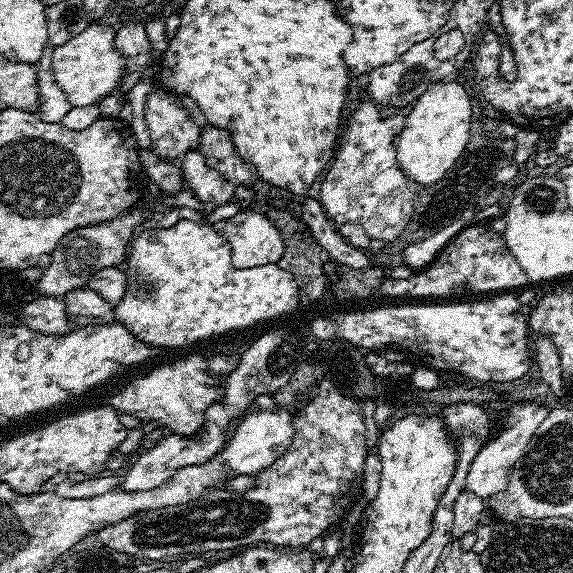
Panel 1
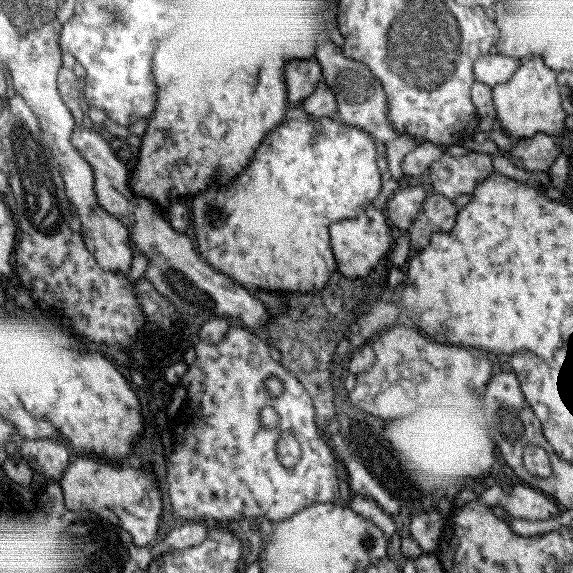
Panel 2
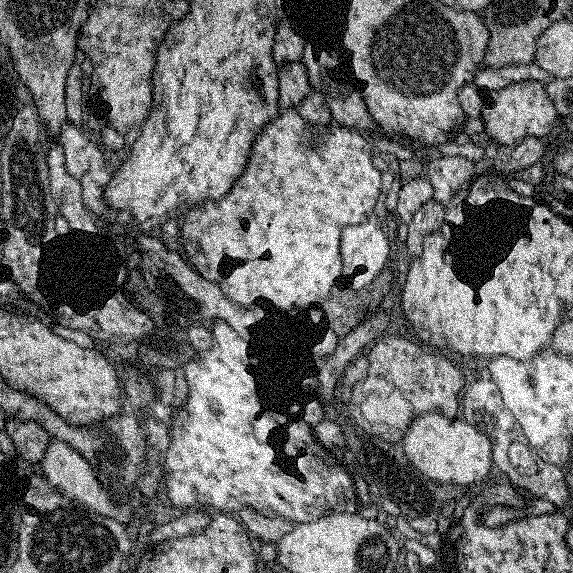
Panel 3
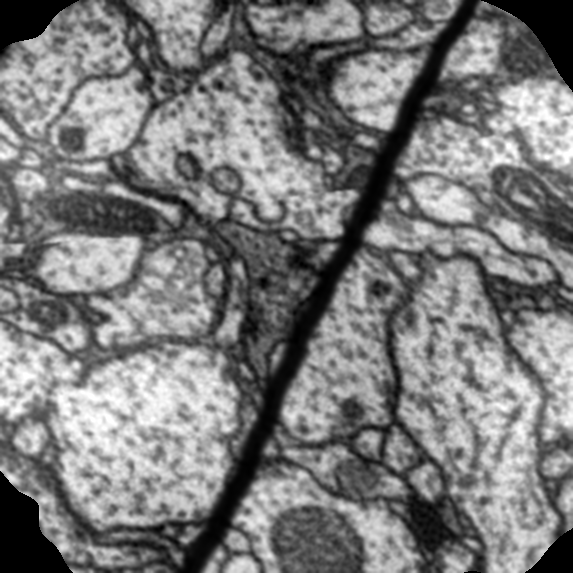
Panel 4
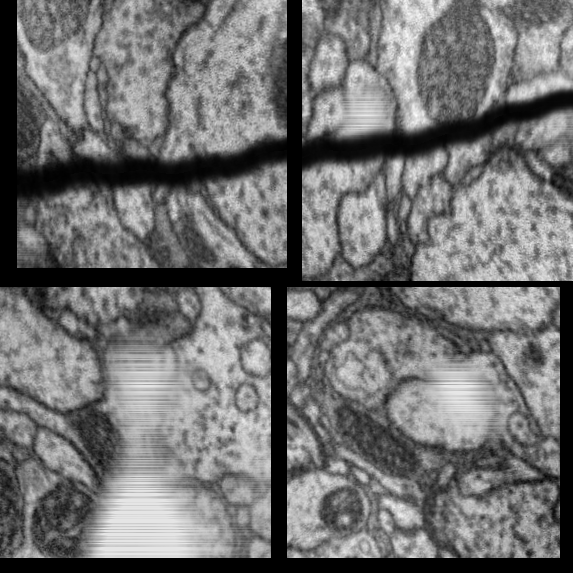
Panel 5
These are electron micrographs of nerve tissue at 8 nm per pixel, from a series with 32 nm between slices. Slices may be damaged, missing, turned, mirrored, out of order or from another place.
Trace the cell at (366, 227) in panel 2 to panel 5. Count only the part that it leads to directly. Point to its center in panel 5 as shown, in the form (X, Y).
(363, 227)

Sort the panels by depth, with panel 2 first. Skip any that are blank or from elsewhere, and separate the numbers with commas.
2, 4, 1, 3, 5

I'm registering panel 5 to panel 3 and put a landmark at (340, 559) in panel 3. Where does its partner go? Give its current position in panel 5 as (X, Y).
(308, 516)

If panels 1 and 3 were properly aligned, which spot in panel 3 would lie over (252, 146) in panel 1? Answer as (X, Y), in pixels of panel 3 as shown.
(432, 251)

